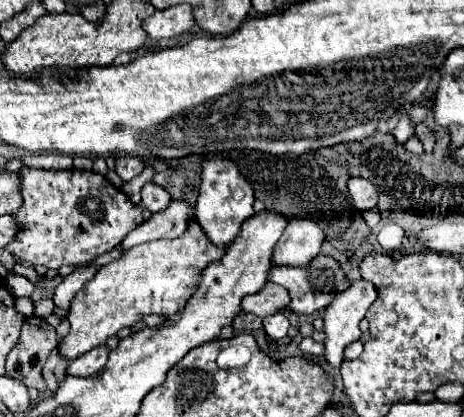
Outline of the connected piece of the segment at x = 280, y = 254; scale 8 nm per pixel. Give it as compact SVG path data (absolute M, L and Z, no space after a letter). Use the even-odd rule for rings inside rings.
M295 218L285 228L283 236L273 248L273 266L307 266L321 250L325 234L321 228L307 218Z

